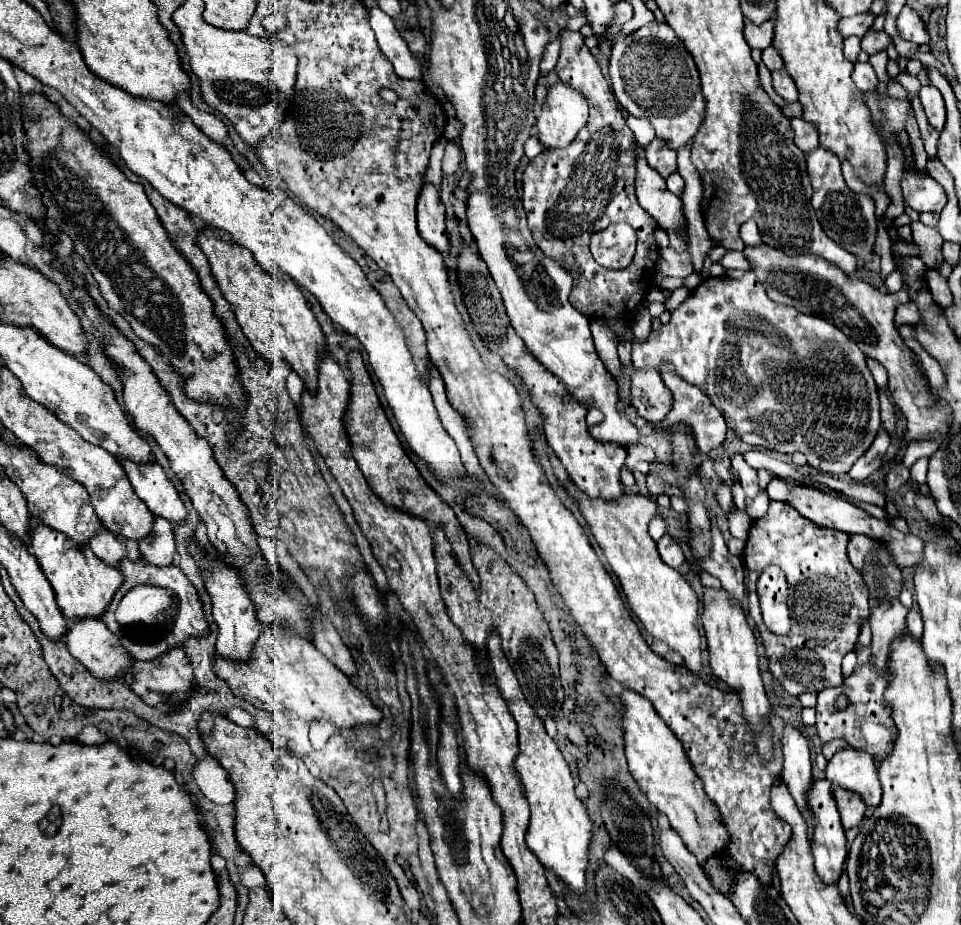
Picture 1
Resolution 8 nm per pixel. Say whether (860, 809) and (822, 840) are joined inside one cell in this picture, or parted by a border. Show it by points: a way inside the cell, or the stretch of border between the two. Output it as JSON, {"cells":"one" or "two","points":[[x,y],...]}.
{"cells":"two","points":[[834,786],[833,797],[835,798],[838,807],[838,812],[840,813],[841,823],[845,831]]}

